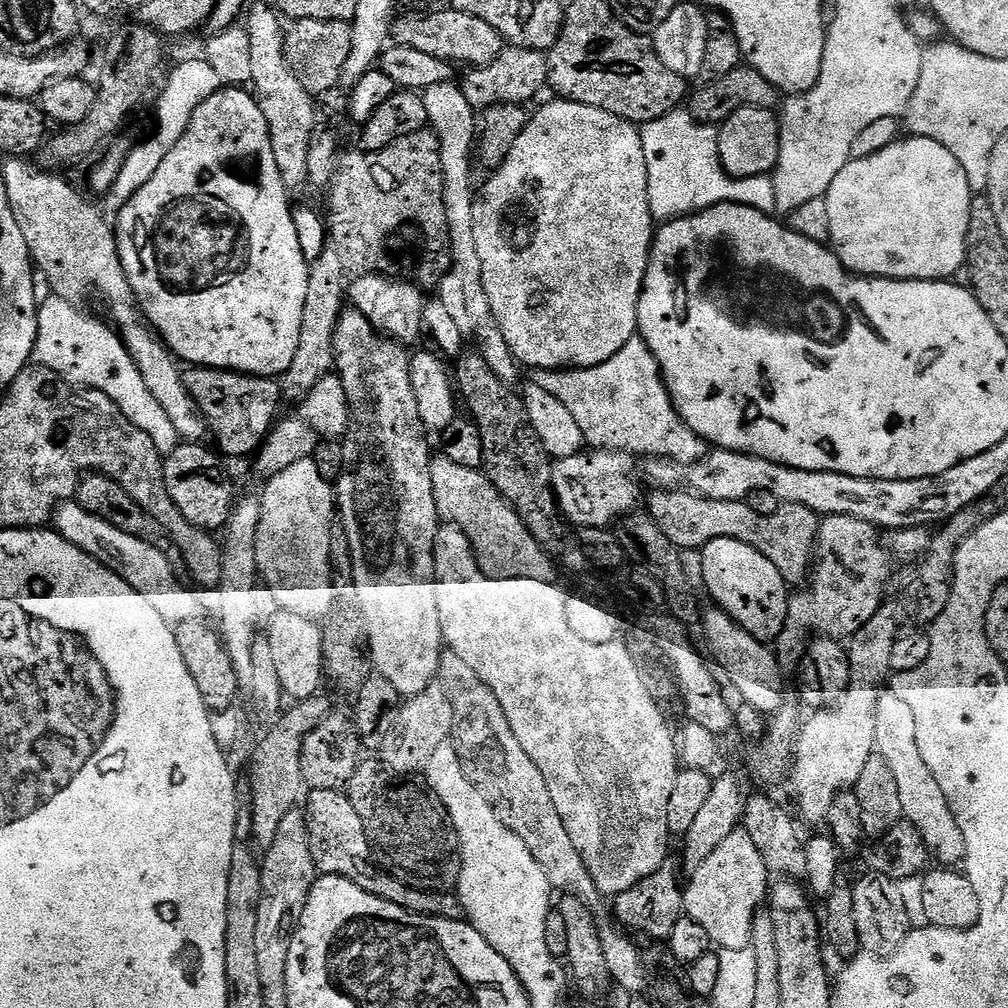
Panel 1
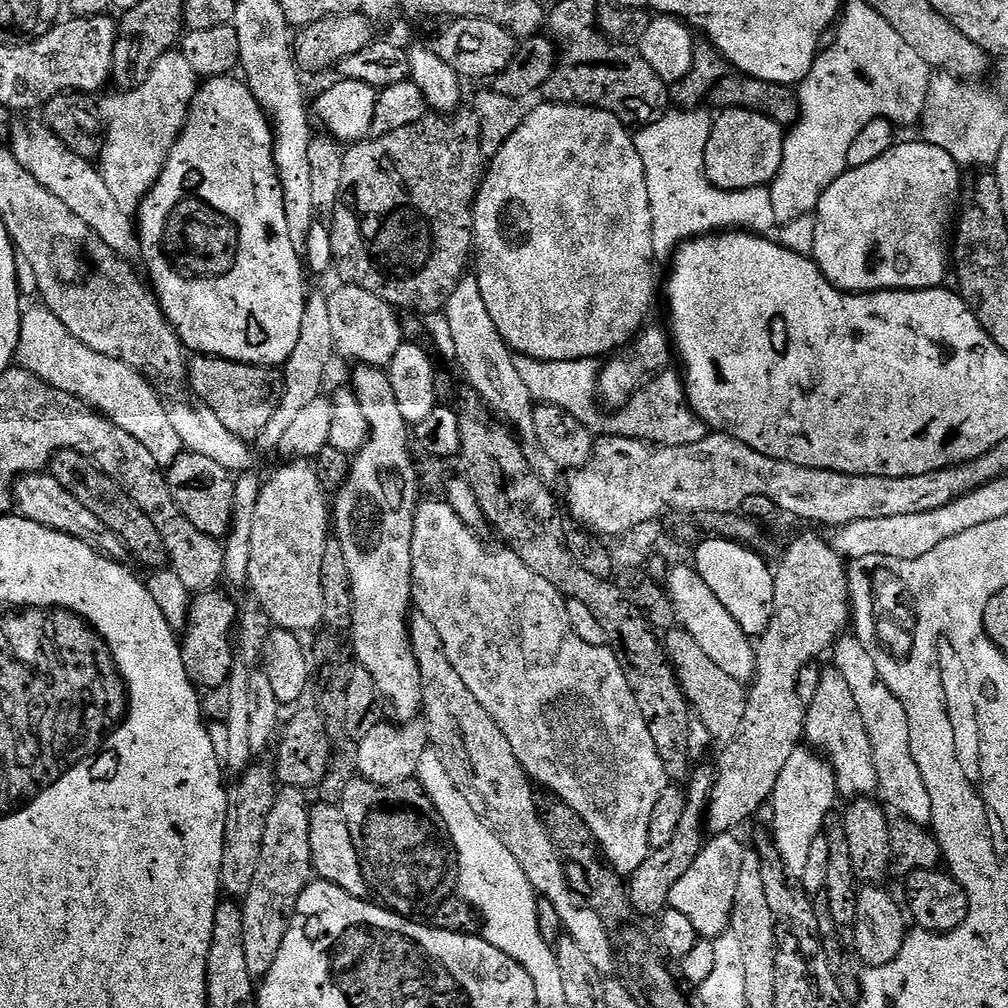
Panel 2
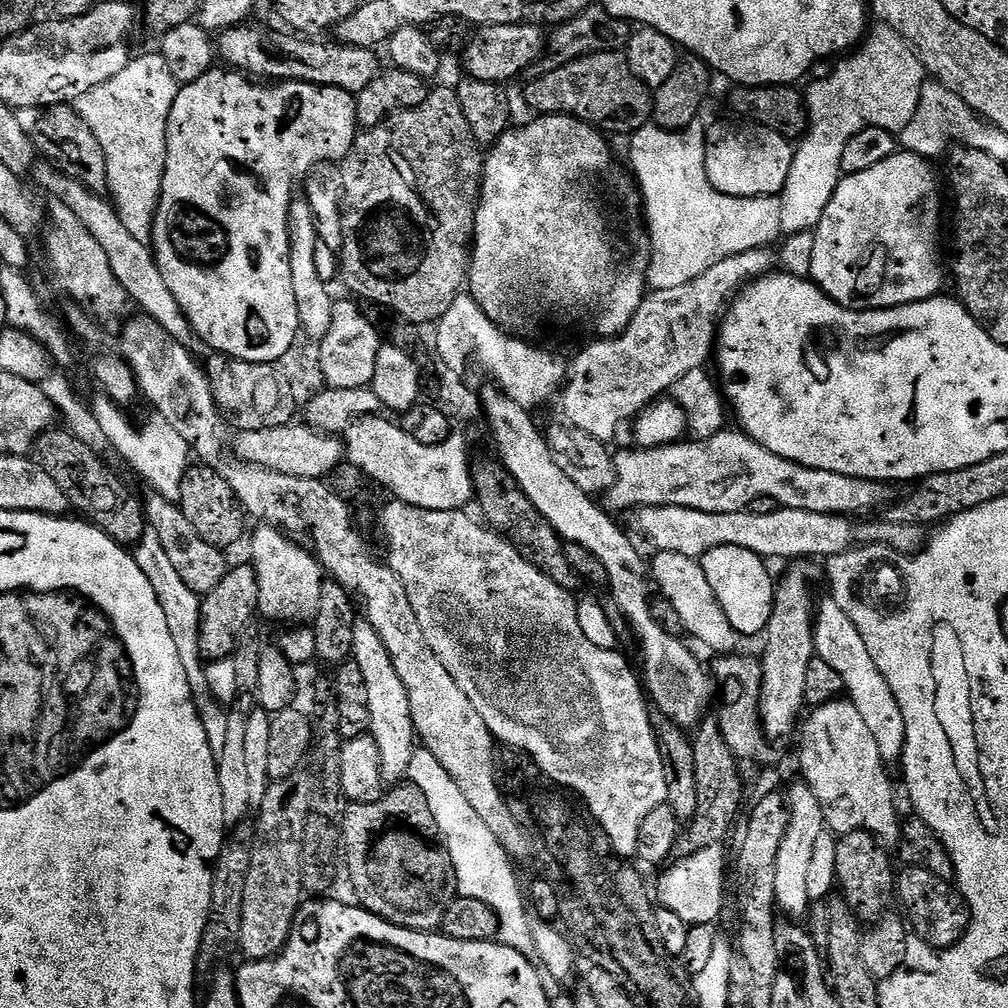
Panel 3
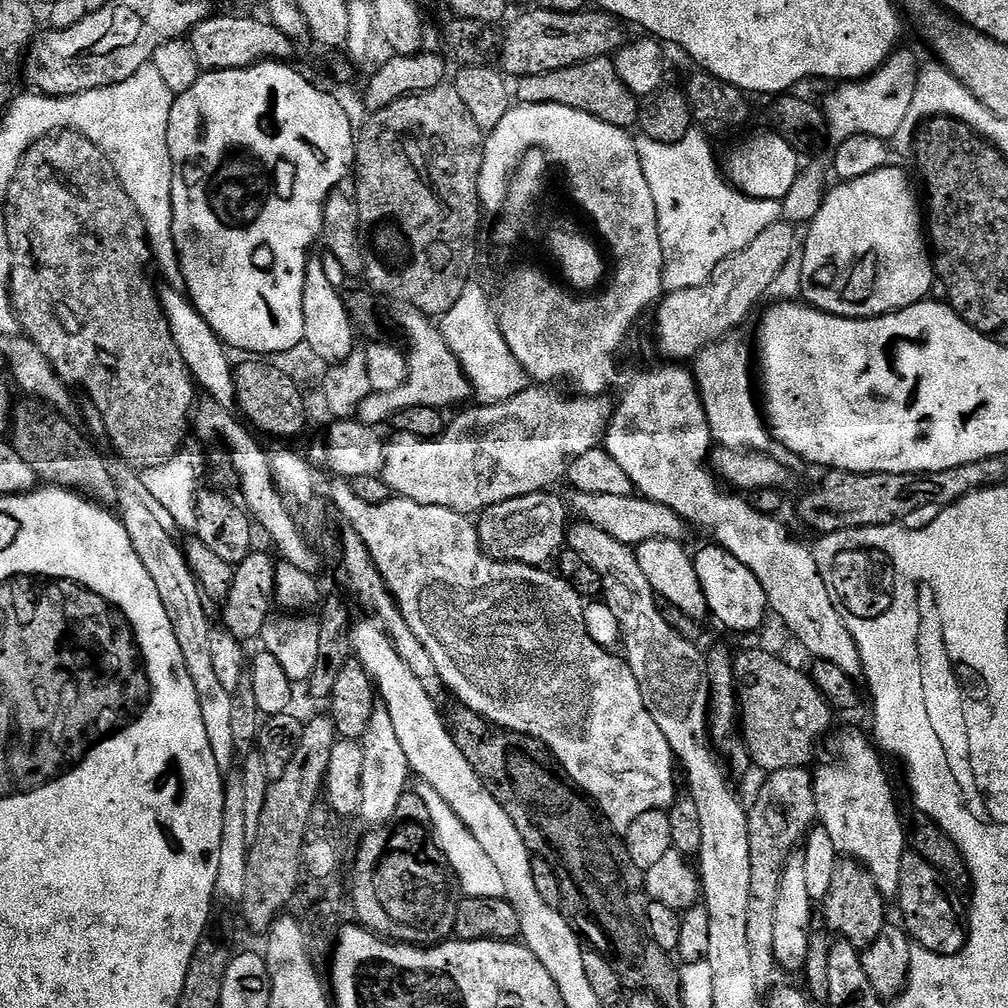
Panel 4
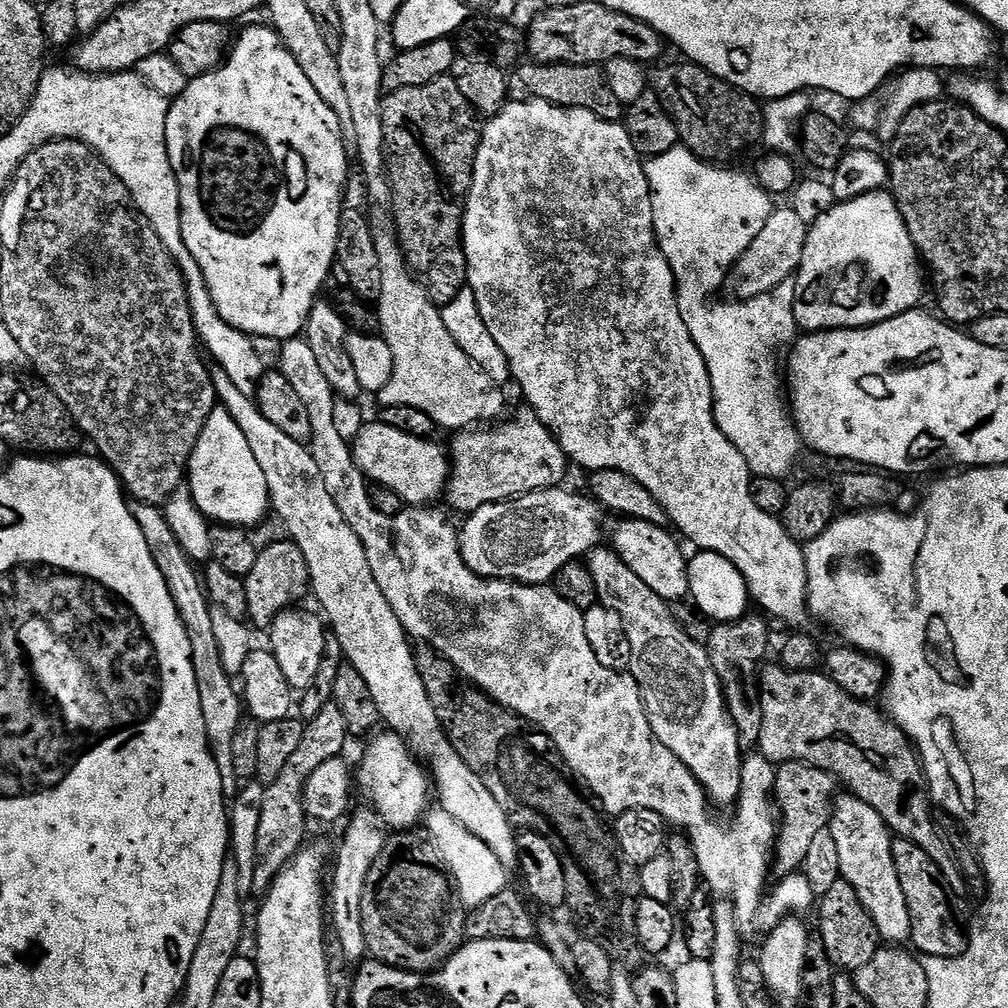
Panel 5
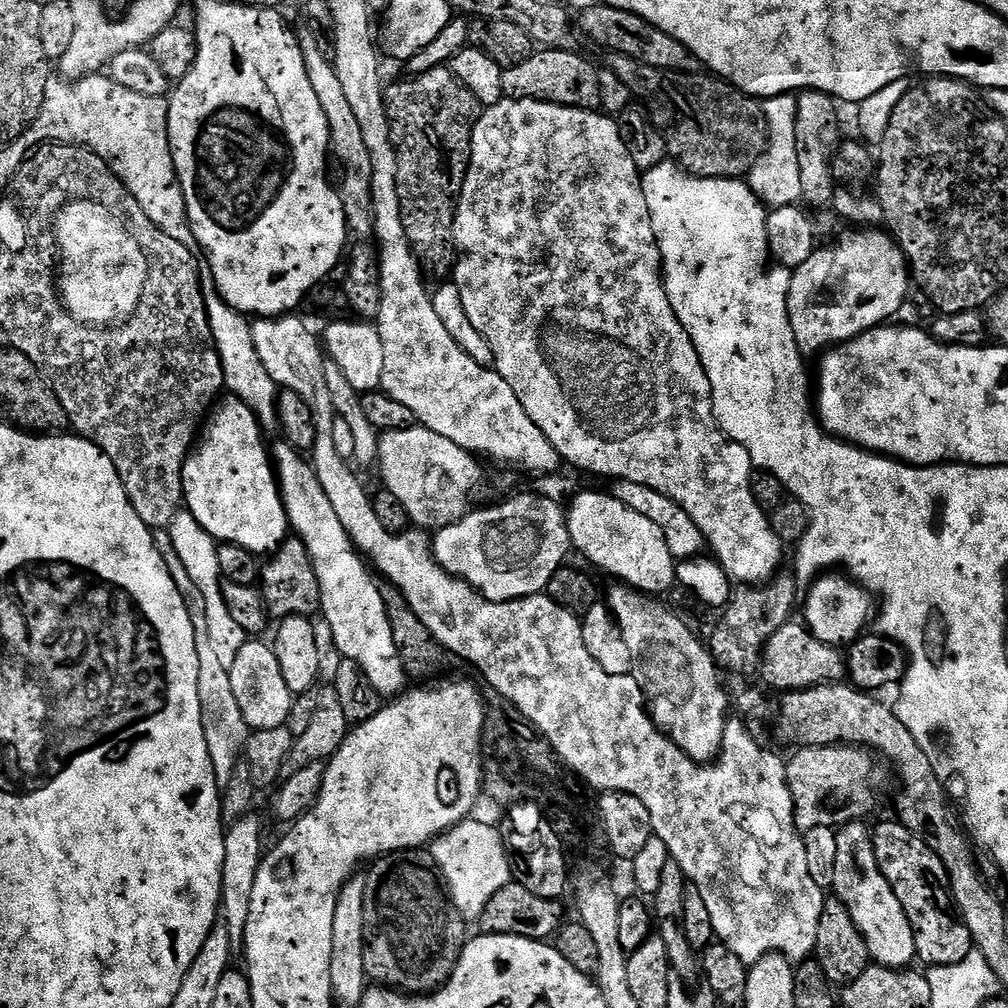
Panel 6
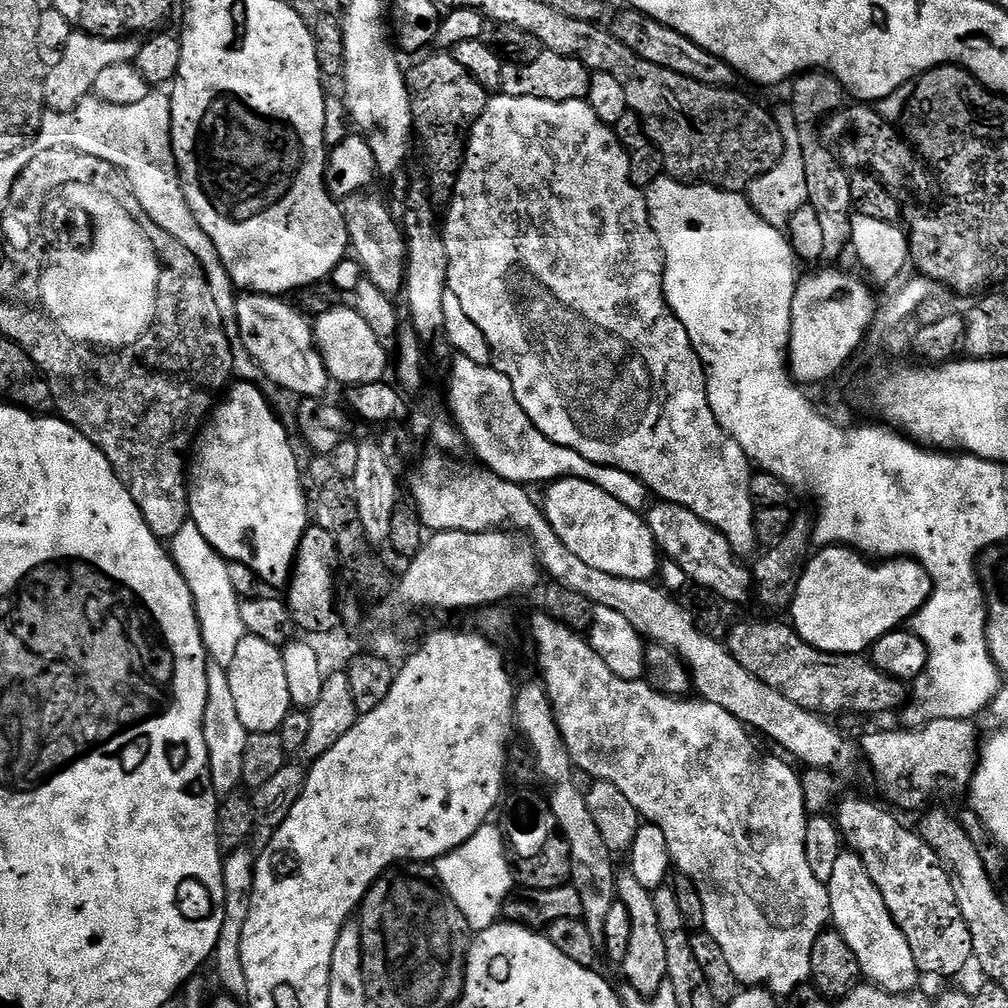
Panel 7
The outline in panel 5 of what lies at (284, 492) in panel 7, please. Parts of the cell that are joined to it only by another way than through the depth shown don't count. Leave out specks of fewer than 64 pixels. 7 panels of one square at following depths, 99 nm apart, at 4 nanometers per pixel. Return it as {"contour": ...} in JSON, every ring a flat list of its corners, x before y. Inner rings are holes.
{"contour":[[217,406,206,418,206,426,202,426,202,434,188,459,186,487,200,513,217,525,252,530,255,524,263,522,264,515,269,515,266,474,258,466,246,434,242,434,238,422,223,406]]}

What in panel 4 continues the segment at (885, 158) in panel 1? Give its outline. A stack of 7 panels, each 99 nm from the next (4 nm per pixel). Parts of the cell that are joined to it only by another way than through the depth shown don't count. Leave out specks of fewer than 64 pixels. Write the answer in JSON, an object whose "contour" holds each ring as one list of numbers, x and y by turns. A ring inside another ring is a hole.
{"contour":[[889,166,882,170,874,170,874,174,866,174,866,178,854,178,837,183,837,188,827,193,820,203,818,214,807,225,808,237,803,237,802,252,804,257,800,260,800,292,803,303,811,304,812,307,829,312,835,316,849,316,855,320,868,320,871,316,885,316,891,312,897,312,903,308,914,306,920,300,929,299,928,292,934,285,934,260,930,255,930,244,926,239,926,220,922,215,922,204,916,201,916,192,908,181,908,176,900,168]]}

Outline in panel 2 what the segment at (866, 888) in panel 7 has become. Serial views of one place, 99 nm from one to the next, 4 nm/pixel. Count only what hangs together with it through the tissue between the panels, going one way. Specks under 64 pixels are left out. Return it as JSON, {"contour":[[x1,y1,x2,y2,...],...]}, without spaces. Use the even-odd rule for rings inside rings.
{"contour":[[834,666,825,667,821,671,818,690,814,693,814,698,807,701,804,740,827,760,836,776,836,790,841,797,868,798,877,791,870,734,866,734,862,714,858,714,850,682,846,682,846,678,842,678,842,674]]}

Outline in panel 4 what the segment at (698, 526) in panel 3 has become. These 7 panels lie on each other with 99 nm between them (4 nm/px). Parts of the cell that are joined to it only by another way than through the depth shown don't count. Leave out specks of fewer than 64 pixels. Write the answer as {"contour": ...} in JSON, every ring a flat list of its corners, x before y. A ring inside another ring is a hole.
{"contour":[[576,492,573,495,572,508,579,519,586,524,598,526,598,530,606,530,610,538,629,546,635,546,651,540,679,540,690,532,689,525,683,518,674,514,668,506,662,506,653,500,646,500,639,494,623,496,622,494,586,494]]}

